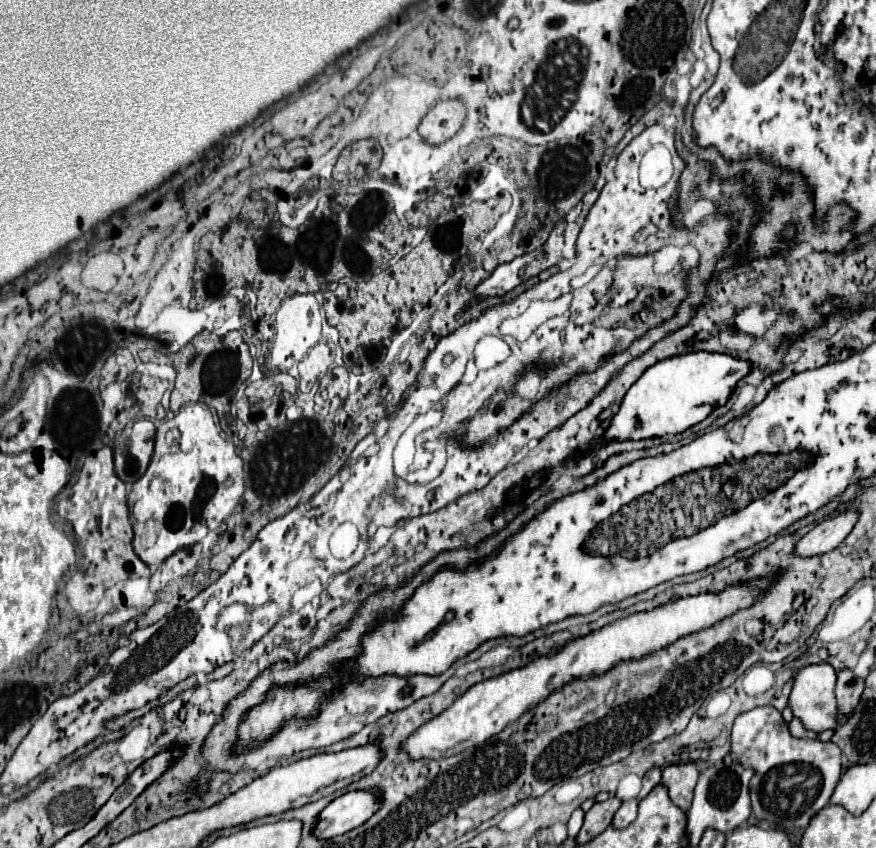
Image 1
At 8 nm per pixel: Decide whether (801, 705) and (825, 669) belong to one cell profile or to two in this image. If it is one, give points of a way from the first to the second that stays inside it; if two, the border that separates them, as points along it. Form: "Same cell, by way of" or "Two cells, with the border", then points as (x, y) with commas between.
Same cell, by way of (810, 688)

